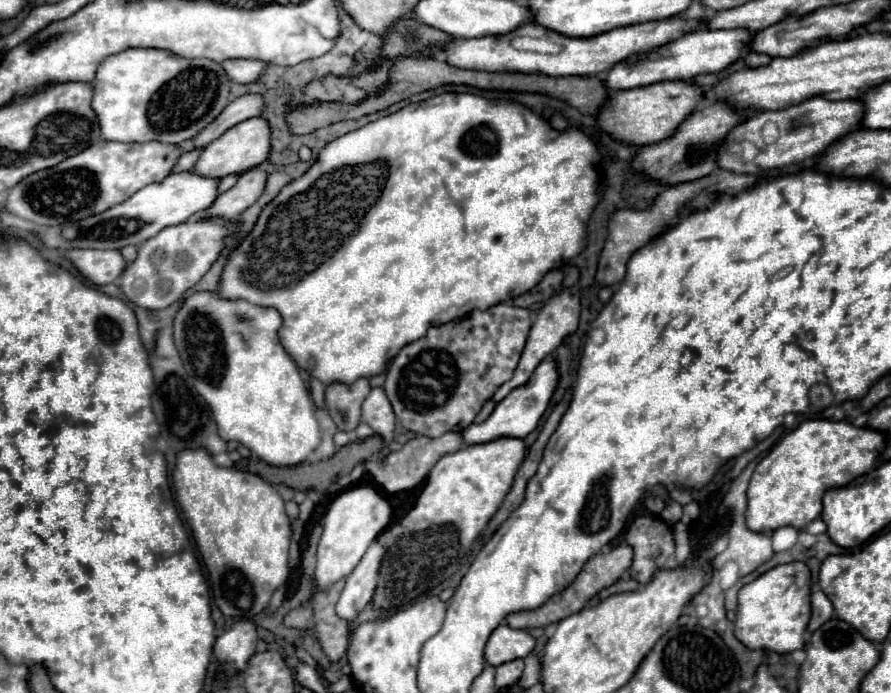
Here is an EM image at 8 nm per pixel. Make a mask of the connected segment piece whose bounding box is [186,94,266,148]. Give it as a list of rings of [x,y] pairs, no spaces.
[[[244,94],[236,100],[232,100],[226,108],[224,114],[220,114],[220,118],[216,118],[216,122],[212,122],[212,126],[208,126],[208,130],[204,130],[204,134],[198,134],[192,142],[186,144],[186,148],[196,146],[196,148],[204,148],[208,146],[212,140],[216,140],[218,136],[222,136],[228,128],[260,116],[266,110],[266,100],[262,94]]]

